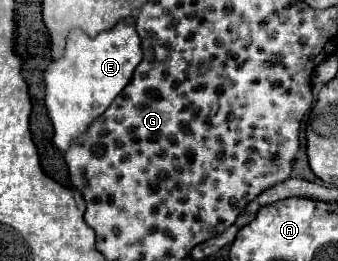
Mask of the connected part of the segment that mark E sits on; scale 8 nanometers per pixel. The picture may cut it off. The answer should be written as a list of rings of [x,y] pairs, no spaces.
[[[133,17],[119,21],[111,31],[93,39],[79,29],[69,33],[63,57],[49,63],[45,69],[45,107],[55,127],[53,143],[59,151],[65,153],[69,143],[81,137],[81,133],[85,133],[85,129],[105,113],[121,89],[131,81],[141,57],[141,39],[135,31]]]

